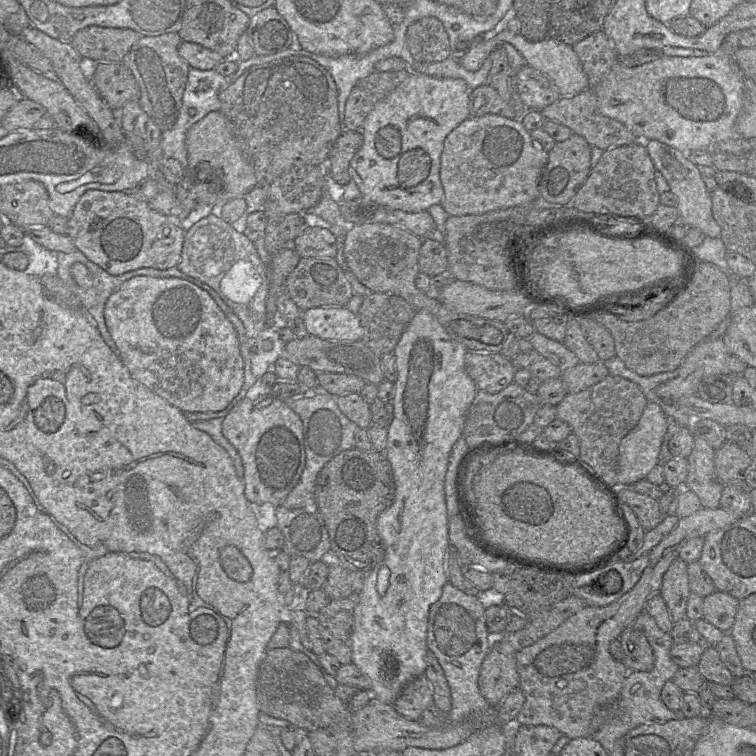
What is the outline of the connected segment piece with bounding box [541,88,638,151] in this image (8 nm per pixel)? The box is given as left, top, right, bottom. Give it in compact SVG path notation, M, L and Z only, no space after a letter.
M591 88L570 98L560 97L543 108L541 113L546 120L558 122L570 128L573 133L582 136L591 147L596 146L604 151L638 141L621 122L600 113L597 98Z

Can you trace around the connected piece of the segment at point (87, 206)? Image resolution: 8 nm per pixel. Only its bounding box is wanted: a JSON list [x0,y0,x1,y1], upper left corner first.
[67,190,186,275]

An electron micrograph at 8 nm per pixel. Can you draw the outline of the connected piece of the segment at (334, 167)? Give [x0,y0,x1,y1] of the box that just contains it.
[328,130,363,185]

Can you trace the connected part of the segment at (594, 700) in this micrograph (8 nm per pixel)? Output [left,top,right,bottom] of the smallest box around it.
[515,507,742,739]

